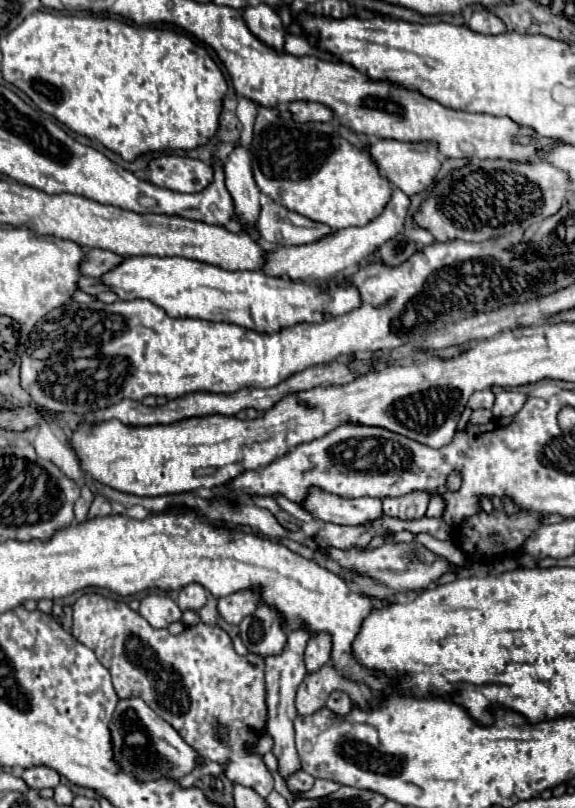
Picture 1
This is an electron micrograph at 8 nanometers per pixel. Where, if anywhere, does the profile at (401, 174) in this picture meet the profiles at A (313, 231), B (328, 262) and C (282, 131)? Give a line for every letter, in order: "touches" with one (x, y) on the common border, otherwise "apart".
A: apart
B: touches (401, 190)
C: touches (375, 164)

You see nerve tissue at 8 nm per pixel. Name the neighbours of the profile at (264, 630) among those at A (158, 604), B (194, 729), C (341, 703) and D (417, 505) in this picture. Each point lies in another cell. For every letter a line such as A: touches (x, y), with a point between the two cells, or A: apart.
A: apart
B: touches (255, 654)
C: apart
D: apart

